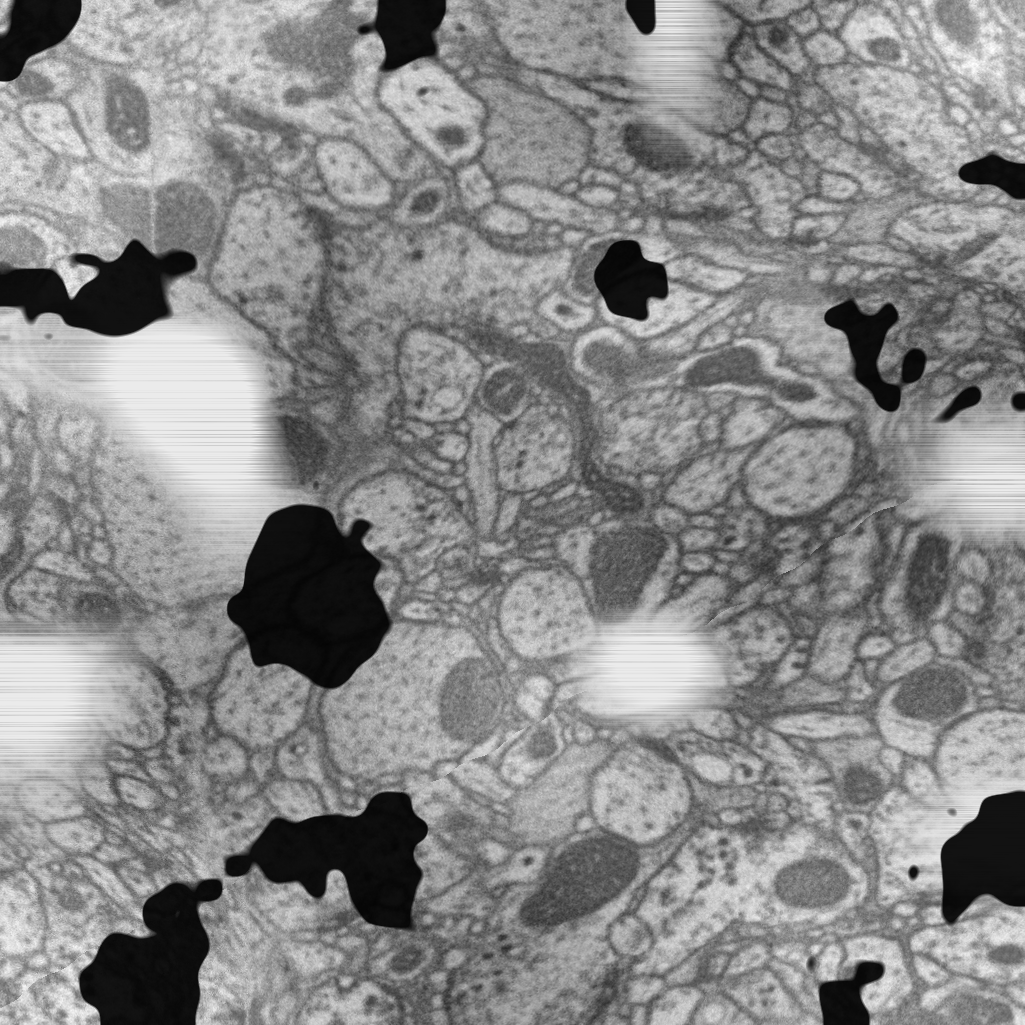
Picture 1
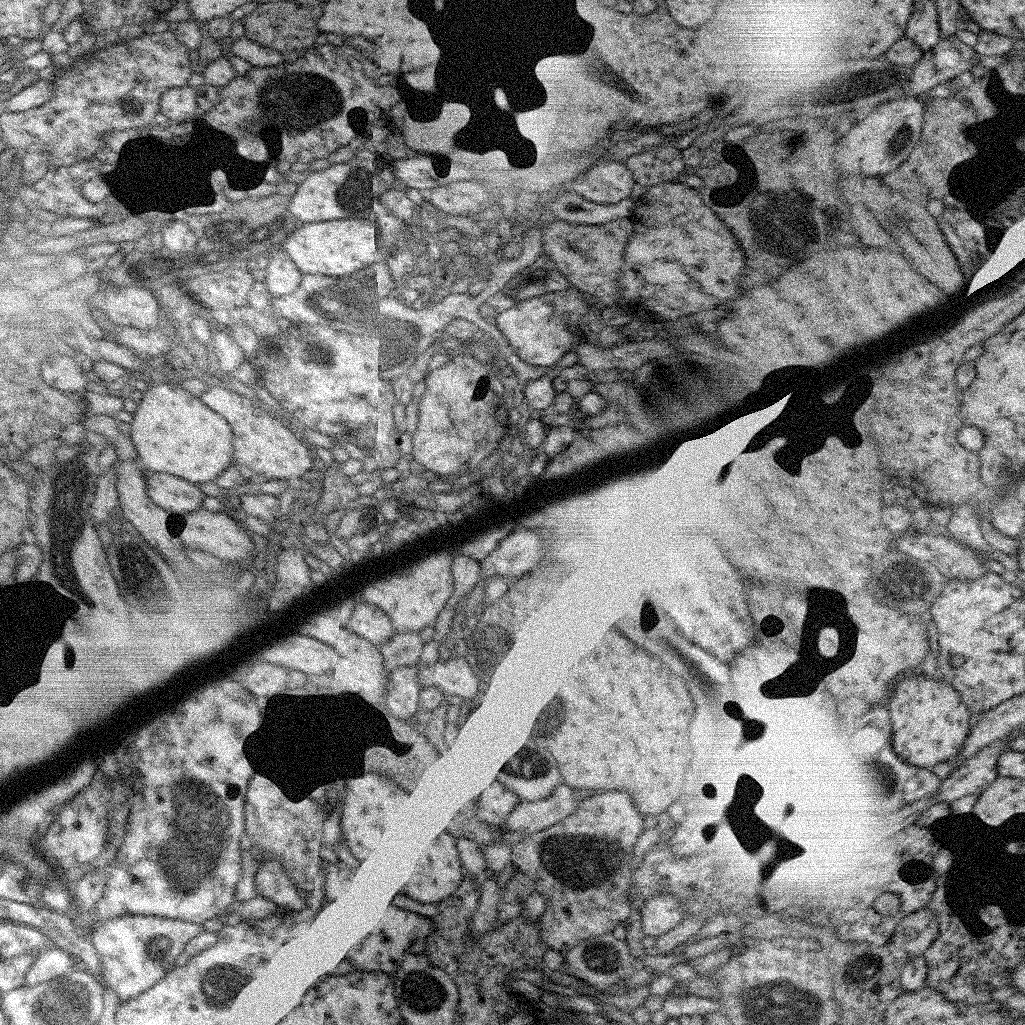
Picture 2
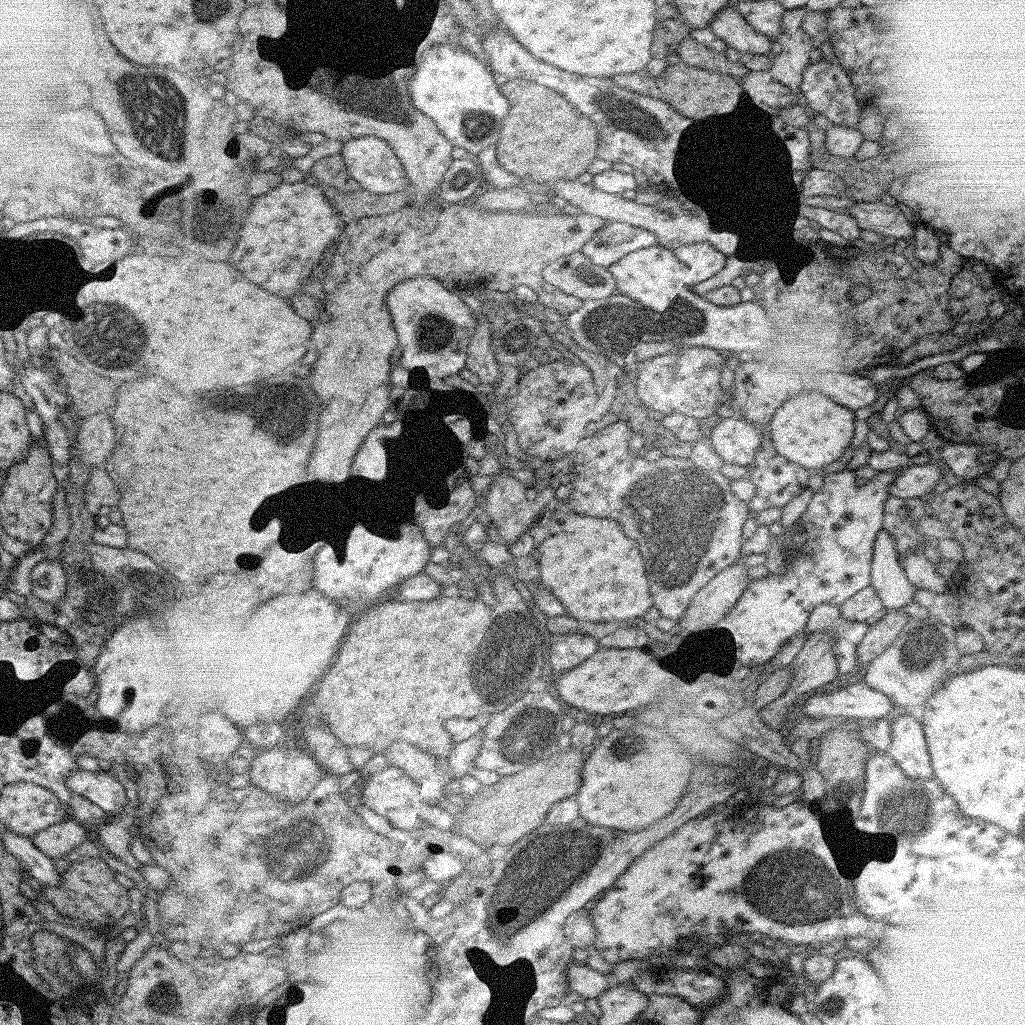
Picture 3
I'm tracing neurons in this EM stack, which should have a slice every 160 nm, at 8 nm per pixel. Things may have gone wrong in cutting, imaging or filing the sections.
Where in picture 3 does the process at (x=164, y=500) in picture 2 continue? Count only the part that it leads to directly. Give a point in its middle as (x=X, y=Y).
(x=918, y=482)

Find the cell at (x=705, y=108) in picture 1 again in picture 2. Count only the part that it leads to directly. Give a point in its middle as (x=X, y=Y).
(x=291, y=25)

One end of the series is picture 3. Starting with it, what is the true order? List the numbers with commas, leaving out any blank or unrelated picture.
3, 1, 2

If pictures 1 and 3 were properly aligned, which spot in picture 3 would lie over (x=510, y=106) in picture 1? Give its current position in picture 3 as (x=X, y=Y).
(x=533, y=104)

